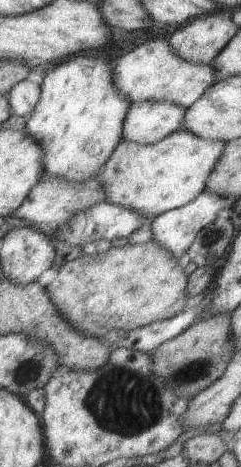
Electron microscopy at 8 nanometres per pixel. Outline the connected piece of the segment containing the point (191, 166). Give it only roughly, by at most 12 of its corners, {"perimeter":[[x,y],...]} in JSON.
{"perimeter":[[183,129],[121,140],[104,201],[147,222],[205,190],[225,144]]}

